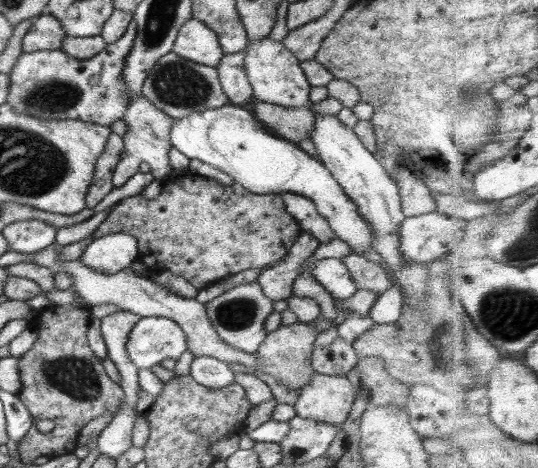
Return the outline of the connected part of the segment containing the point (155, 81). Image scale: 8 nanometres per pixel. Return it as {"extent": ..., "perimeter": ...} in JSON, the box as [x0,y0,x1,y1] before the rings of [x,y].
{"extent":[141,50,229,118],"perimeter":[[[173,50],[157,60],[145,78],[141,96],[146,97],[169,118],[185,118],[206,109],[217,109],[229,103],[215,67],[179,57]]]}

